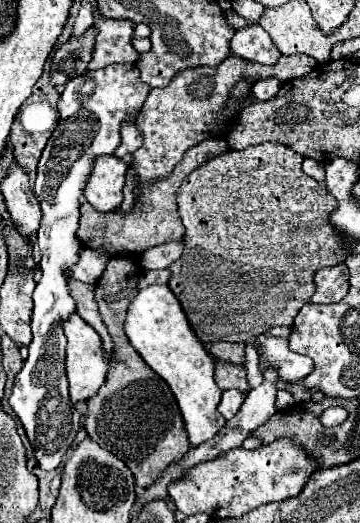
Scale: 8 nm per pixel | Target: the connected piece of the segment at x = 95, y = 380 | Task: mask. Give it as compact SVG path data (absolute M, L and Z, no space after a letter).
M73 314L65 324L63 324L65 336L67 336L67 378L69 378L69 394L71 394L71 402L85 402L91 396L95 396L95 392L99 392L99 388L105 384L105 376L107 376L107 360L103 354L103 346L101 346L101 338L99 334L77 314Z

